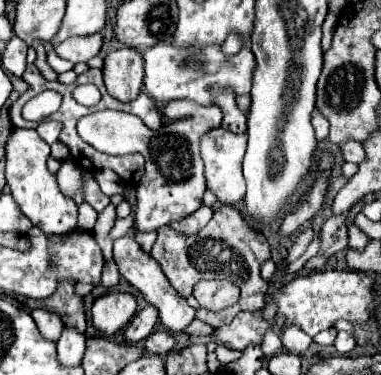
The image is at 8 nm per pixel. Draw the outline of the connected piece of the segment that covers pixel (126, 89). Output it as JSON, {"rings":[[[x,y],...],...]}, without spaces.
{"rings":[[[121,47],[105,57],[105,87],[119,101],[133,101],[143,85],[143,57],[139,51]]]}

